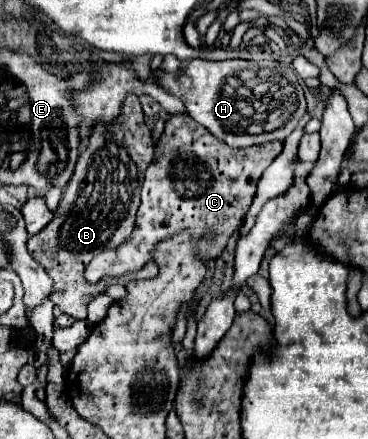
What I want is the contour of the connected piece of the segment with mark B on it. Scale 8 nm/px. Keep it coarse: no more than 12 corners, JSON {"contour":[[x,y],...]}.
{"contour":[[138,96],[92,128],[28,252],[76,320],[134,230],[154,142]]}

